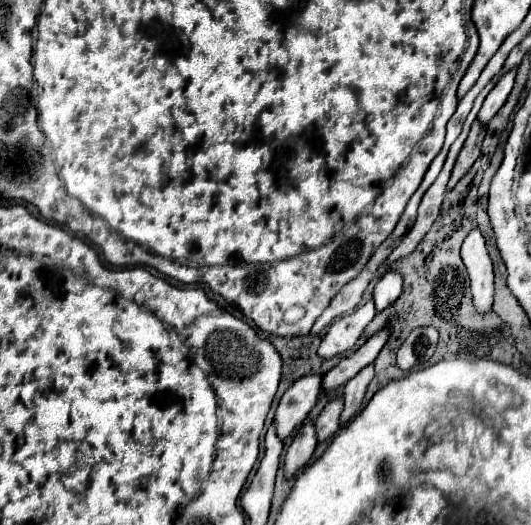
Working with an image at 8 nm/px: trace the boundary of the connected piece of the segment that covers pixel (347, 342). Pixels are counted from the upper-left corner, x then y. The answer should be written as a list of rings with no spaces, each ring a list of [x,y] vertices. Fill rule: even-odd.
[[[374,299],[366,301],[362,307],[358,307],[354,313],[336,319],[330,329],[326,331],[320,347],[318,347],[318,355],[322,359],[330,359],[334,355],[340,355],[348,349],[352,349],[358,341],[358,337],[362,335],[364,327],[374,319],[376,315],[376,307],[374,307]]]

